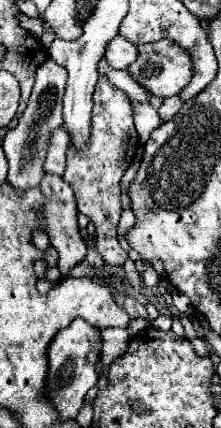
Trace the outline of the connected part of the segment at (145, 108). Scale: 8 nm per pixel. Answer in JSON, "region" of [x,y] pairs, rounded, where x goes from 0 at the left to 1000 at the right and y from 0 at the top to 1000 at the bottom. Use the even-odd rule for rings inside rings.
{"region":[[[588,231],[588,241],[597,241],[597,255],[606,255],[606,292],[615,292],[633,334],[652,339],[661,325],[679,320],[679,311],[724,292],[724,269],[679,241],[633,241],[633,236],[606,236],[606,231]]]}

